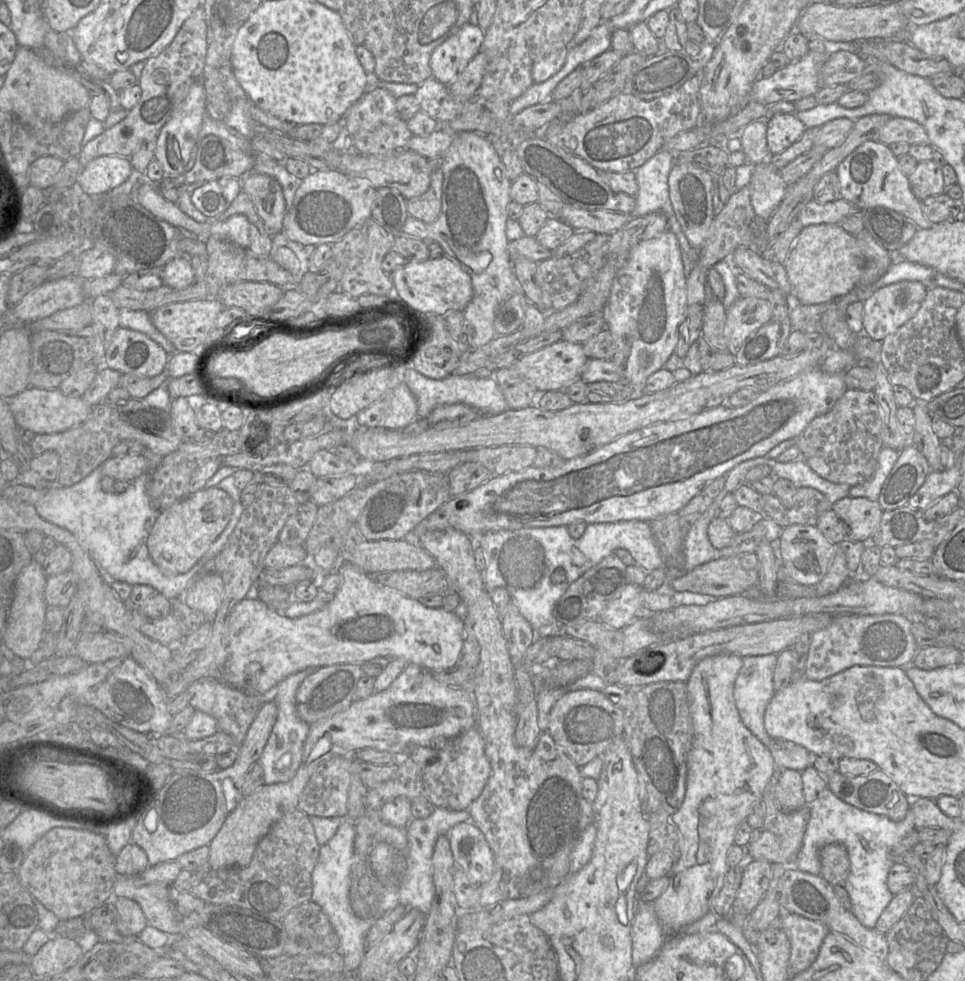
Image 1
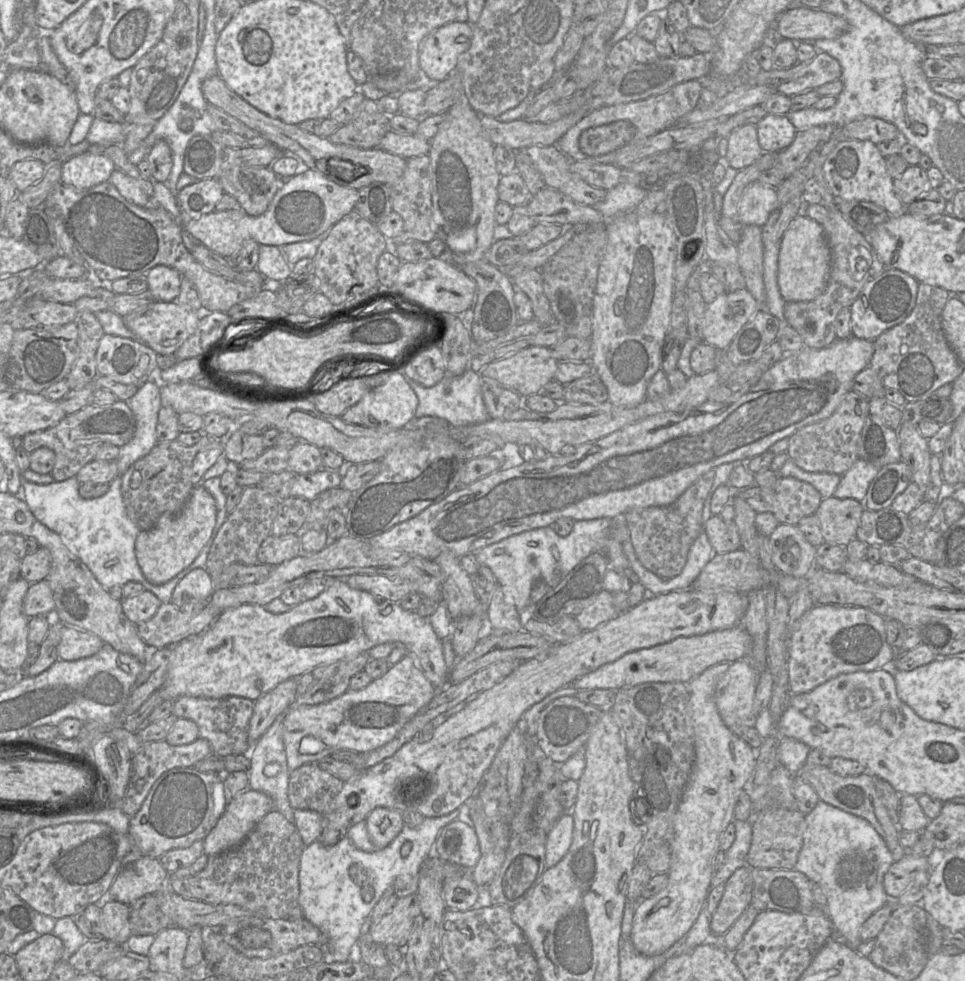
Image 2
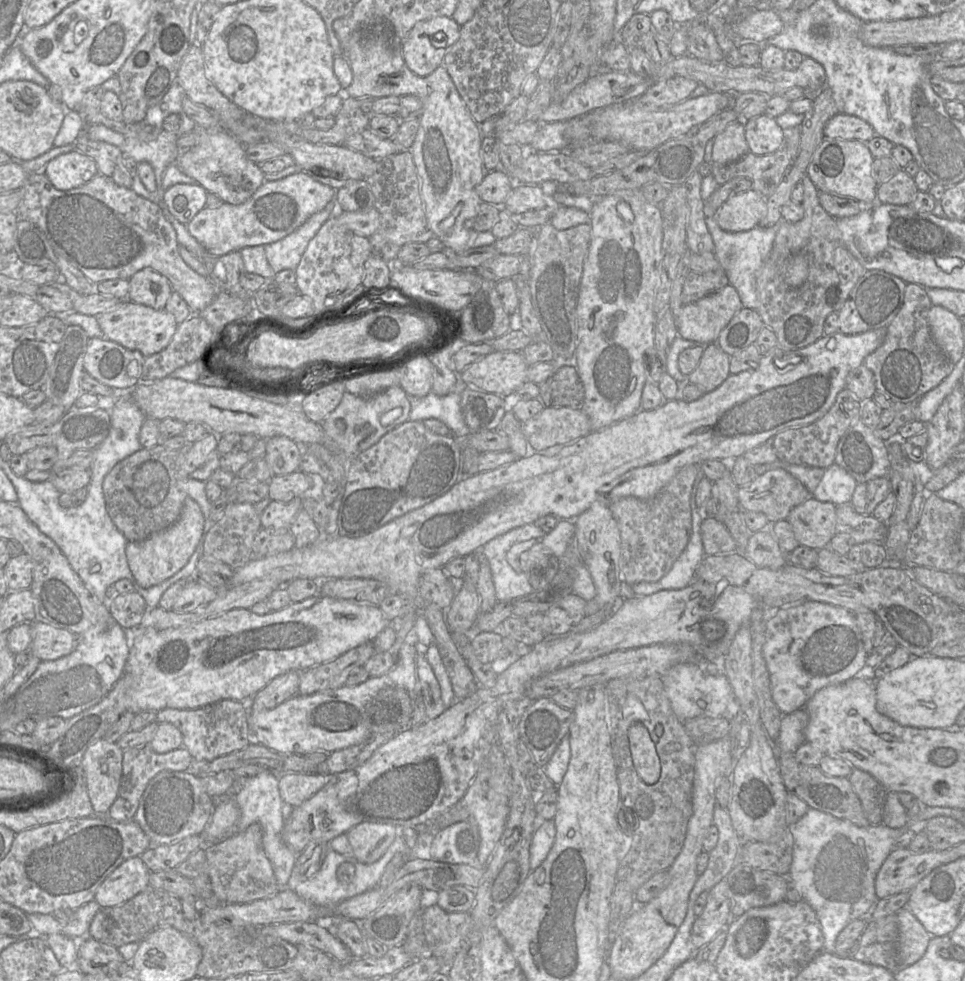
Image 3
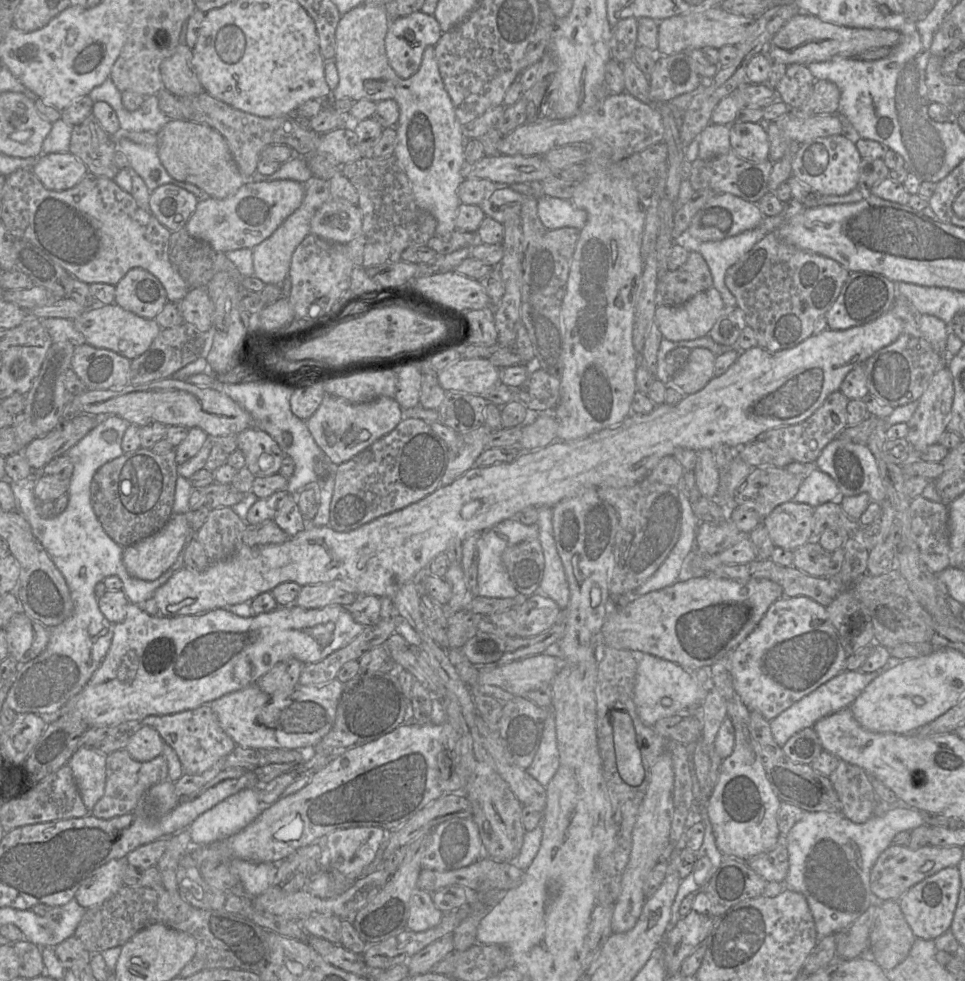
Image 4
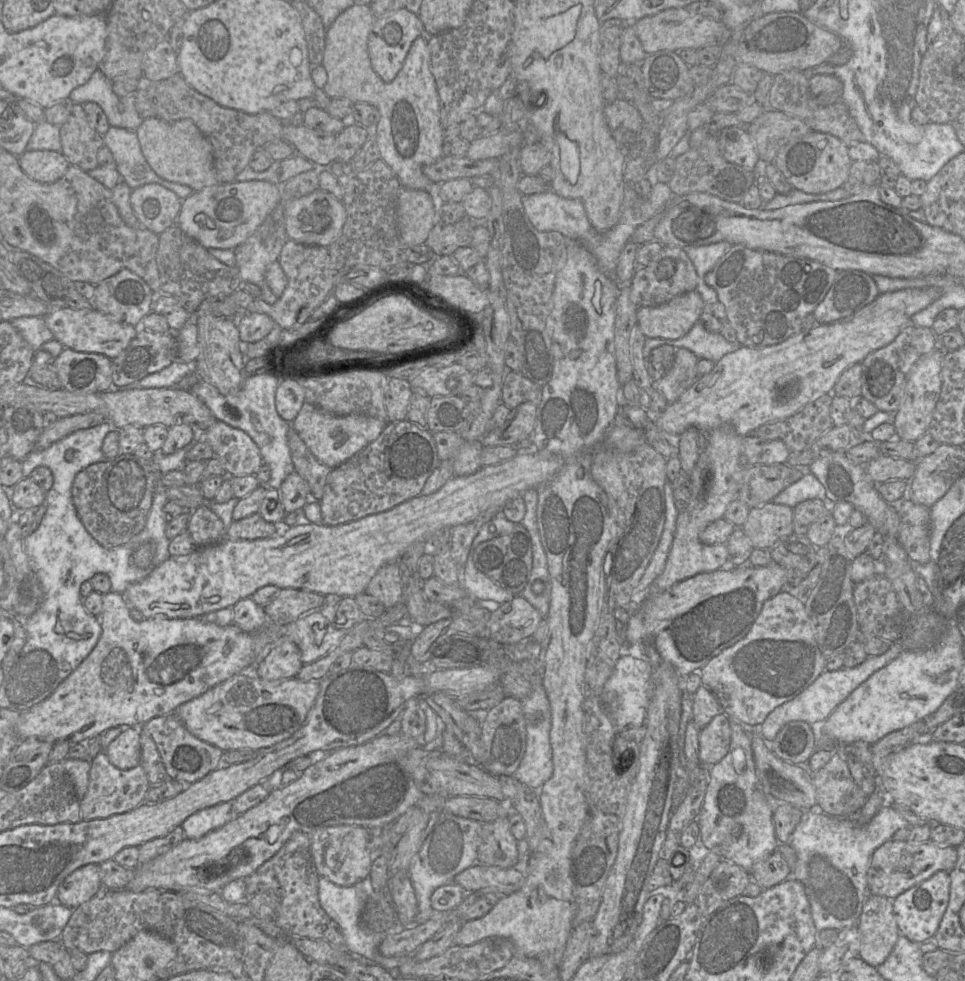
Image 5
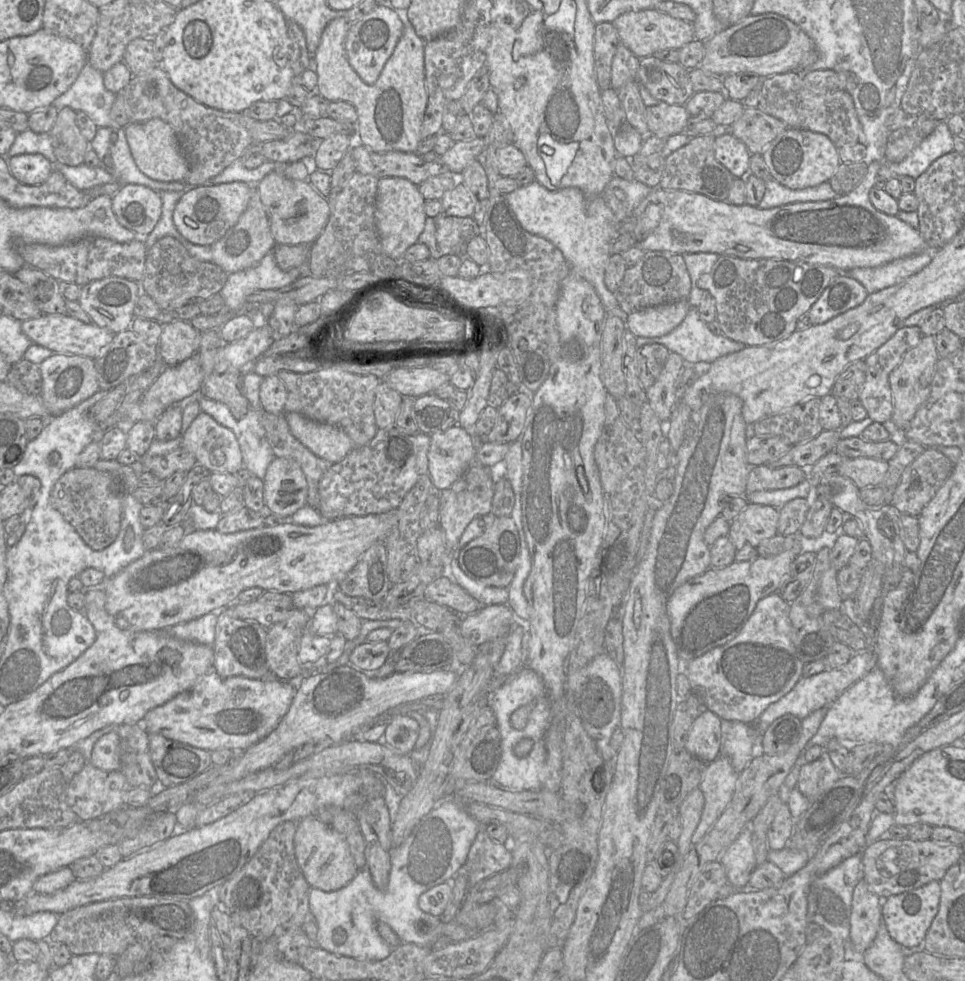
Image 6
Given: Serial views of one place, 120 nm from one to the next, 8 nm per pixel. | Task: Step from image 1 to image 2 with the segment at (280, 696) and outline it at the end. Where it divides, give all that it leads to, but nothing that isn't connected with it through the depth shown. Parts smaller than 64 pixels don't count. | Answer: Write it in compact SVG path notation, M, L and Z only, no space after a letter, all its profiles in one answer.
M284 715L279 716L261 738L252 745L248 753L250 758L250 767L248 769L249 789L260 791L270 796L273 800L274 810L293 822L294 809L288 799L290 770L283 741L283 719Z

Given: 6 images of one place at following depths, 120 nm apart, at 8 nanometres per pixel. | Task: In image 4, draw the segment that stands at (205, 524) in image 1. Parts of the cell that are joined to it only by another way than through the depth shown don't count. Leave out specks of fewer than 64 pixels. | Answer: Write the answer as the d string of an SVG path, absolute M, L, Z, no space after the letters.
M186 513L173 515L158 532L124 547L123 563L127 572L139 580L153 581L158 579L176 562L188 541L194 538L194 533L187 520Z

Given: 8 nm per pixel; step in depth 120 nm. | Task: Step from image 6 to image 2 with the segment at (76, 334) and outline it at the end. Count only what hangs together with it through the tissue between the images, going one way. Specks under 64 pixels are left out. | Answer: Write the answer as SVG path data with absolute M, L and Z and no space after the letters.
M154 301L123 316L123 321L126 327L137 336L137 339L149 346L157 355L170 355L194 333L202 312L202 310L194 310L176 301Z

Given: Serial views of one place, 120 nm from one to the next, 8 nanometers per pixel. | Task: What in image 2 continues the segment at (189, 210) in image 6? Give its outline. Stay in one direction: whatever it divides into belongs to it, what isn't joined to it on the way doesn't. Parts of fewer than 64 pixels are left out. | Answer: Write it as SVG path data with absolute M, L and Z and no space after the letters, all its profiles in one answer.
M308 169L281 182L267 210L259 216L248 215L243 209L213 211L198 219L180 222L180 225L193 238L225 258L238 252L247 240L277 247L312 240L327 233L334 224L354 210L358 199L358 190L327 179L318 169Z

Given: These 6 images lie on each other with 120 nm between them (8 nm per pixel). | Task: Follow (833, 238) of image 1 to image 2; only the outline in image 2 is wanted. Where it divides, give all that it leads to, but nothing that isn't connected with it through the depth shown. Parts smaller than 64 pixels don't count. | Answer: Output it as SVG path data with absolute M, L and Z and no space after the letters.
M797 215L785 231L778 255L777 282L786 302L811 301L825 290L830 272L831 252L823 226L804 215Z

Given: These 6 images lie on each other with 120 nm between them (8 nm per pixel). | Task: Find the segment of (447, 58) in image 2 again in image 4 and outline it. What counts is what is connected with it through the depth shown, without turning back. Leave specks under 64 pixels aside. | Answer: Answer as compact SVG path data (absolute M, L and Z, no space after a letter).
M421 11L391 20L385 38L386 54L396 74L405 79L415 74L428 46L434 46L442 35L434 15Z

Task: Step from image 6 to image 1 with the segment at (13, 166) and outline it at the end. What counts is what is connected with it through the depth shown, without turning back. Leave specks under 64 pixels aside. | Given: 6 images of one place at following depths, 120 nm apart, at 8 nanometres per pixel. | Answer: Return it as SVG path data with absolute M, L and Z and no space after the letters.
M117 155L101 156L81 168L77 175L76 186L87 195L110 192L123 184L132 174L130 157Z

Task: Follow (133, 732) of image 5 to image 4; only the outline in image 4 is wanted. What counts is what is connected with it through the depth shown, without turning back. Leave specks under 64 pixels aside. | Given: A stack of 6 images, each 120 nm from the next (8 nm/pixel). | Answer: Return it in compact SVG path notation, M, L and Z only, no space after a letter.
M142 725L130 735L125 749L135 759L146 762L162 754L164 741L159 732L148 725Z

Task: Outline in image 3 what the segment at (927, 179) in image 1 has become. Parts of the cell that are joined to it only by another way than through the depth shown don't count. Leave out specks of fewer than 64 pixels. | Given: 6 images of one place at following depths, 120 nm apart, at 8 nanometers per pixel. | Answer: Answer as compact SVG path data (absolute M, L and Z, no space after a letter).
M900 169L890 180L877 187L877 203L909 205L918 193L914 178Z

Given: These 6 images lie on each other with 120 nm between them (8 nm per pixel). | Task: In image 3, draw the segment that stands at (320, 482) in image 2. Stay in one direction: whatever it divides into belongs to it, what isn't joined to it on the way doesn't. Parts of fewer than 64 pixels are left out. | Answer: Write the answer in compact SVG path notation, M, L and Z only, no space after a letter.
M295 471L285 475L272 476L268 484L268 497L271 500L289 501L301 498L312 487L312 479L302 471Z

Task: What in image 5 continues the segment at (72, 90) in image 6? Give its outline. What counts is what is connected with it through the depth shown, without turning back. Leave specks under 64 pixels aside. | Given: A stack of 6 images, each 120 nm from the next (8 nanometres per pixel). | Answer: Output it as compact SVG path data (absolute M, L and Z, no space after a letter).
M96 70L87 83L75 88L68 99L76 104L94 102L104 111L109 125L126 130L136 130L144 121L135 109L136 91L125 97L117 96L112 90L112 82L100 70Z

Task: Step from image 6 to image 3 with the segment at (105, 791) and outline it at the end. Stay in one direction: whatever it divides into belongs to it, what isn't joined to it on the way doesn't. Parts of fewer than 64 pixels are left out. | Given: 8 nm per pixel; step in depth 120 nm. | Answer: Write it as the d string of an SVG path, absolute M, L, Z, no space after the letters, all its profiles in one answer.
M149 744L123 749L122 776L118 796L109 808L107 816L119 822L132 820L139 806L141 796L149 781L162 771L186 771L194 759L183 746L165 753L153 751Z

